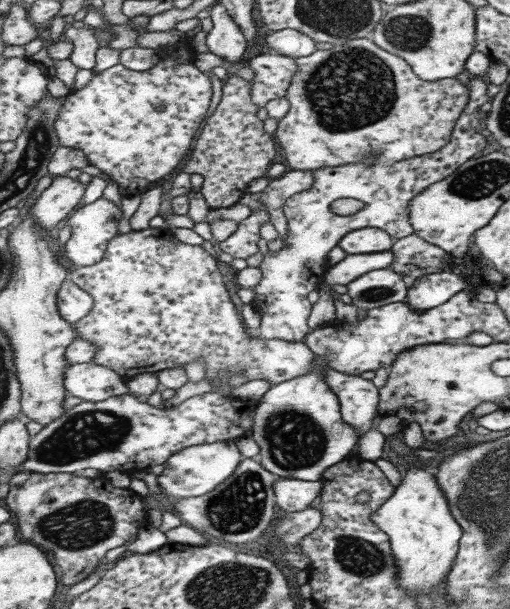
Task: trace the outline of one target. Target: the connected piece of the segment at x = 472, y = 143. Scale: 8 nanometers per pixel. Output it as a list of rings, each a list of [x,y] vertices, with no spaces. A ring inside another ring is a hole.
[[[471,76],[467,86],[471,90],[468,106],[457,119],[451,142],[439,151],[403,159],[397,163],[377,163],[375,155],[371,155],[361,163],[323,167],[313,171],[313,187],[296,193],[286,201],[283,208],[289,221],[289,246],[283,247],[277,253],[268,251],[263,256],[259,266],[263,273],[262,280],[253,288],[256,296],[251,303],[261,317],[258,337],[291,342],[305,341],[308,335],[314,332],[308,324],[313,304],[309,294],[325,287],[328,255],[340,245],[341,239],[348,233],[365,227],[378,227],[388,231],[396,240],[415,234],[409,203],[429,185],[447,179],[458,171],[461,165],[487,149],[490,142],[487,141],[486,135],[473,129],[473,113],[477,113],[479,107],[487,101],[493,102],[488,93],[489,83],[487,84],[483,77]],[[343,197],[358,199],[364,206],[354,214],[337,215],[331,211],[331,205],[333,201]]]

